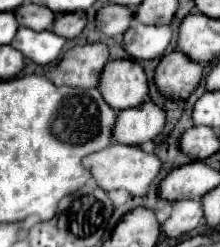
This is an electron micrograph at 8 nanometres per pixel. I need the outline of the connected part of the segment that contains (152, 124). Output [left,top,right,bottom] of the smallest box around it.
[114,100,166,146]

